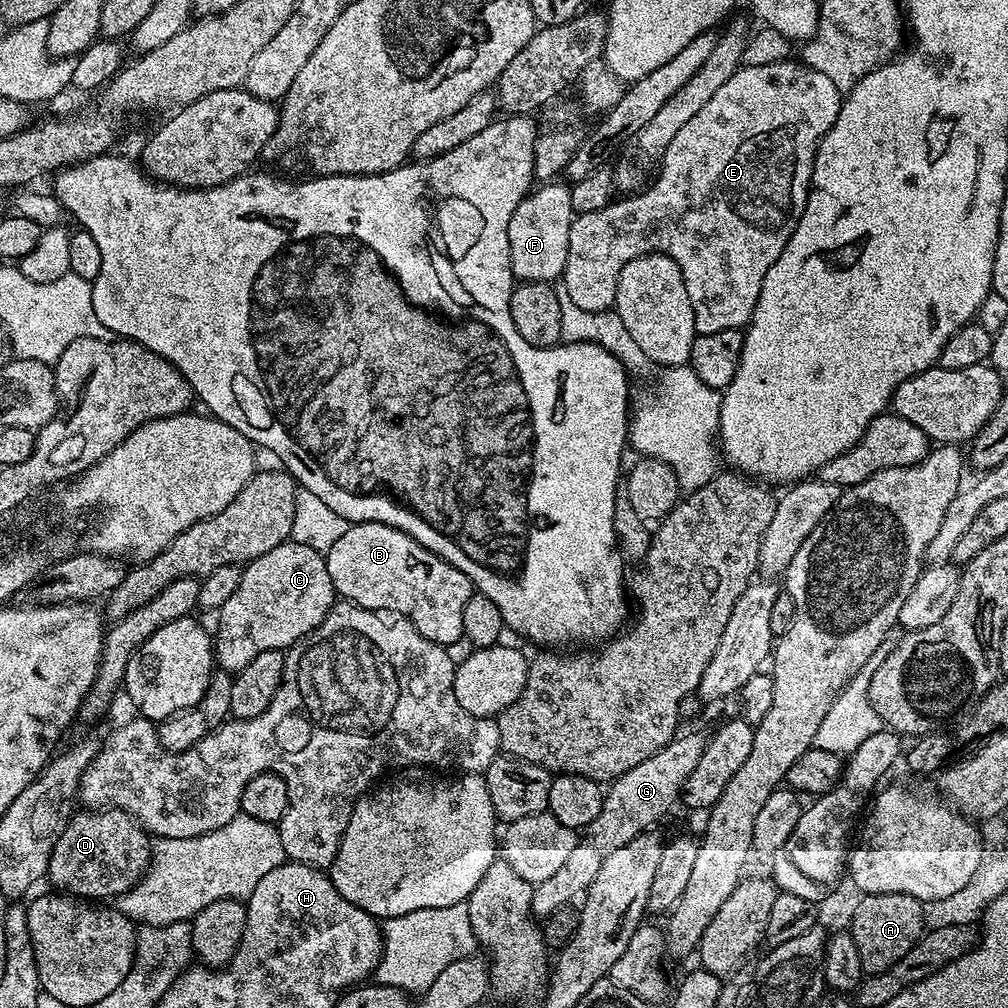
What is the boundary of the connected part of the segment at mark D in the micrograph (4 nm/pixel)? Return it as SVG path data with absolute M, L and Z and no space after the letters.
M121 808L80 810L54 843L46 880L61 893L100 902L105 899L103 896L118 898L129 892L148 871L151 858L149 833L130 814Z

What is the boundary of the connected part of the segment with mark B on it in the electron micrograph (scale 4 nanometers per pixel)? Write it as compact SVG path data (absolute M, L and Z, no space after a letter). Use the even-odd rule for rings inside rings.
M369 520L352 522L349 523L346 534L342 534L342 538L338 538L334 546L330 546L326 559L330 570L330 582L341 601L357 604L366 610L403 616L416 627L418 634L430 638L430 642L435 644L447 646L463 637L462 610L474 593L470 578L466 578L462 570L450 566L450 562L438 558L438 554L426 550L426 546L410 538L410 534L394 526Z

